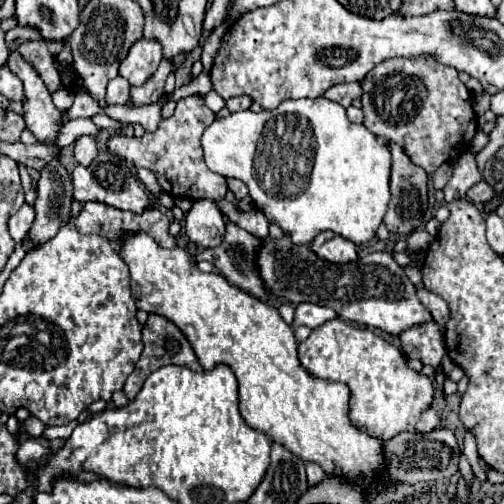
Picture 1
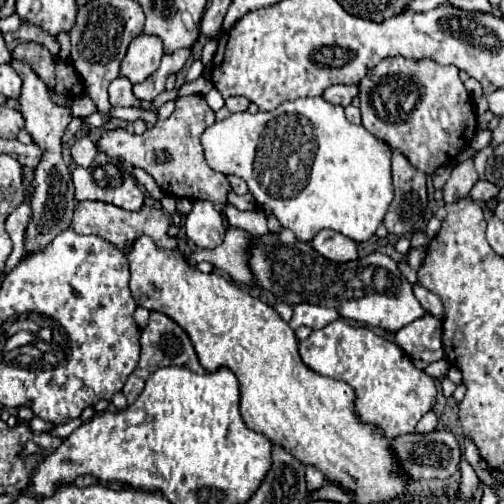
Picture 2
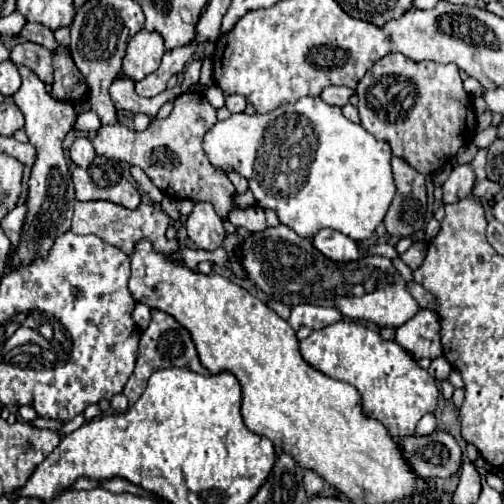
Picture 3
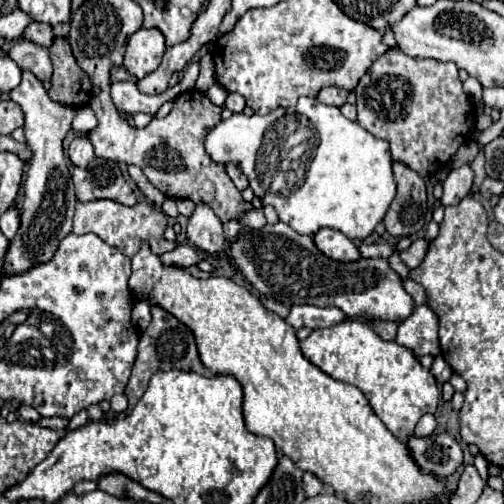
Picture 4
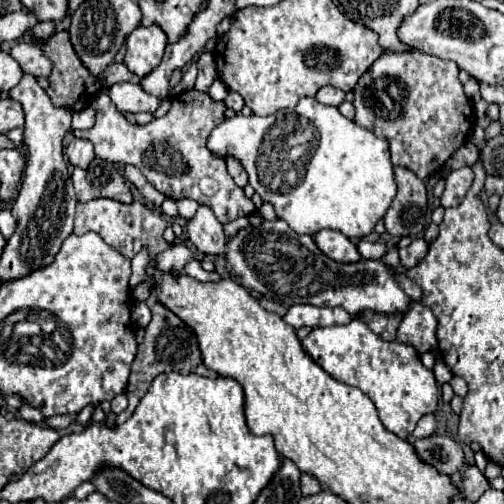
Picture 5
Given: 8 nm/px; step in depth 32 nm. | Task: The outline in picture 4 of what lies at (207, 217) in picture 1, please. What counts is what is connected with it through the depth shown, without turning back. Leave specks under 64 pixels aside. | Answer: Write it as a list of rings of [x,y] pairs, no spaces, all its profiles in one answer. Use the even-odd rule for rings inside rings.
[[[196,204],[194,214],[188,218],[188,240],[202,252],[220,252],[226,246],[226,236],[220,218],[208,204]]]

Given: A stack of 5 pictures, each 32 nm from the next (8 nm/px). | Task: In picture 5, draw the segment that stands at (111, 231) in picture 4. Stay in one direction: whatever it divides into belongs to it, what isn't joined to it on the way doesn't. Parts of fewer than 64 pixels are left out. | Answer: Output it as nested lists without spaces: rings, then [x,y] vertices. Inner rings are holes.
[[[96,198],[90,202],[78,202],[76,204],[76,220],[74,220],[74,234],[86,234],[86,232],[96,232],[100,238],[116,248],[120,254],[126,258],[132,258],[140,252],[142,246],[148,248],[152,256],[164,252],[172,244],[168,244],[162,234],[166,230],[166,216],[156,212],[154,208],[146,206],[144,202],[136,200],[132,204],[122,204],[110,198]]]

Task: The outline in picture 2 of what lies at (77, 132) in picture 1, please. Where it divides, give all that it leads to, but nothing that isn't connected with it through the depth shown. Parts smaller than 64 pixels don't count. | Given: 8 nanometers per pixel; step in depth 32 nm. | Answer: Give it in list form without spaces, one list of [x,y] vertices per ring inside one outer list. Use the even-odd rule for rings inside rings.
[[[73,118],[68,125],[66,133],[62,137],[62,143],[67,143],[77,132],[91,132],[93,128],[83,123],[81,118]]]

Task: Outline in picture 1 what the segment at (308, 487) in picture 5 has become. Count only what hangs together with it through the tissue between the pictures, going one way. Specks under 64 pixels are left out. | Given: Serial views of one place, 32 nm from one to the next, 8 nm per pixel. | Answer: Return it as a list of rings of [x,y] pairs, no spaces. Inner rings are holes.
[[[308,462],[306,464],[306,474],[308,474],[308,484],[318,484],[324,478],[324,470],[316,464],[316,462]]]

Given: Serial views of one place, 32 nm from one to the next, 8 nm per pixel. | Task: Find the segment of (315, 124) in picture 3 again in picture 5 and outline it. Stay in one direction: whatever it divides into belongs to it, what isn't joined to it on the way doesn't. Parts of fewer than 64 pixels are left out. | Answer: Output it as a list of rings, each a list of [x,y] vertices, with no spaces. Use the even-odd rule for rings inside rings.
[[[300,98],[296,108],[278,110],[268,116],[236,114],[216,126],[206,144],[208,150],[222,160],[228,156],[240,160],[254,192],[264,202],[270,202],[278,218],[296,234],[314,236],[318,230],[330,228],[342,232],[350,240],[360,240],[374,230],[378,220],[384,218],[396,196],[388,142],[358,126],[354,120],[344,118],[338,108],[320,104],[316,98]]]

